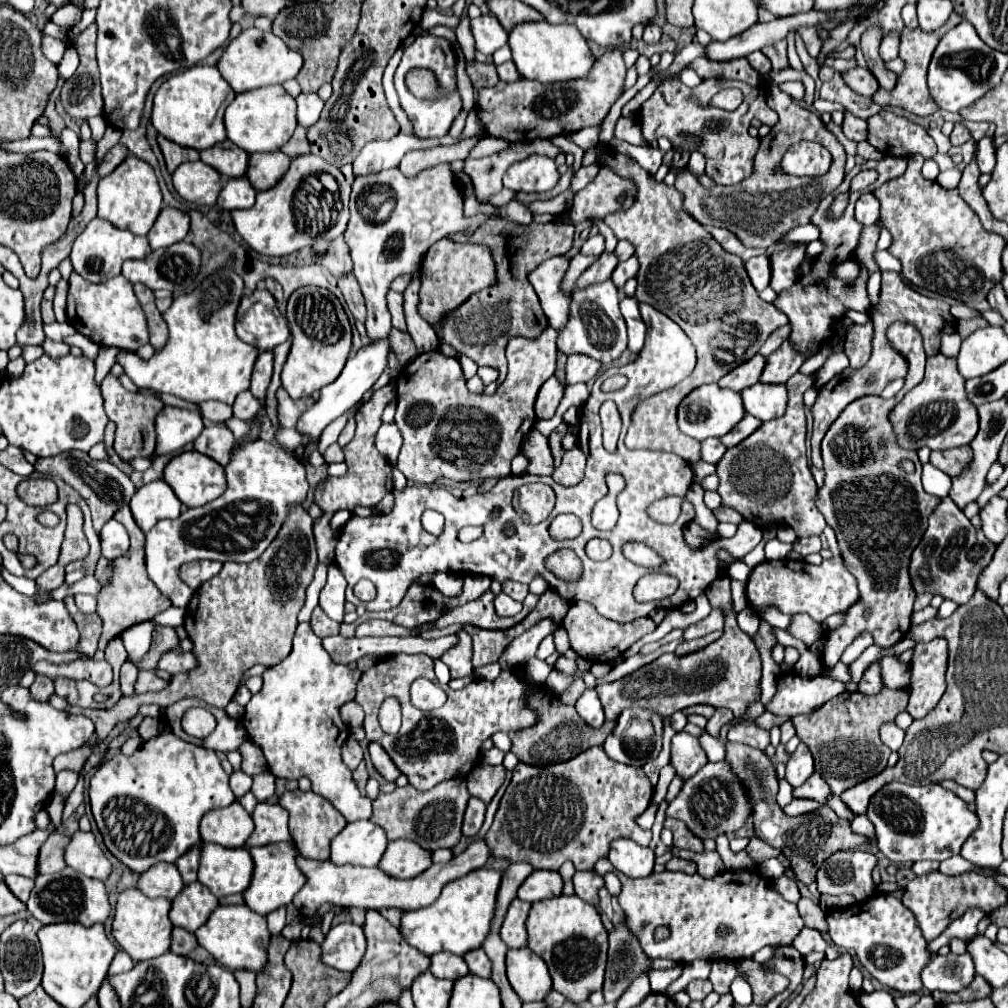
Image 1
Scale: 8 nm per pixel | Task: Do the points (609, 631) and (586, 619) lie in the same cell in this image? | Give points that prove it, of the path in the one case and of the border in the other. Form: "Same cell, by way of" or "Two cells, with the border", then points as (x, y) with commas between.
Same cell, by way of (596, 633)

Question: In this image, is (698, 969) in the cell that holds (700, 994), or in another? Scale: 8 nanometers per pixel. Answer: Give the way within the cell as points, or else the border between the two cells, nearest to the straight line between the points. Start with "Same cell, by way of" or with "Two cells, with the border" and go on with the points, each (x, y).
Two cells, with the border (685, 990), (685, 987), (687, 987), (687, 985), (691, 983), (691, 981), (708, 980)

